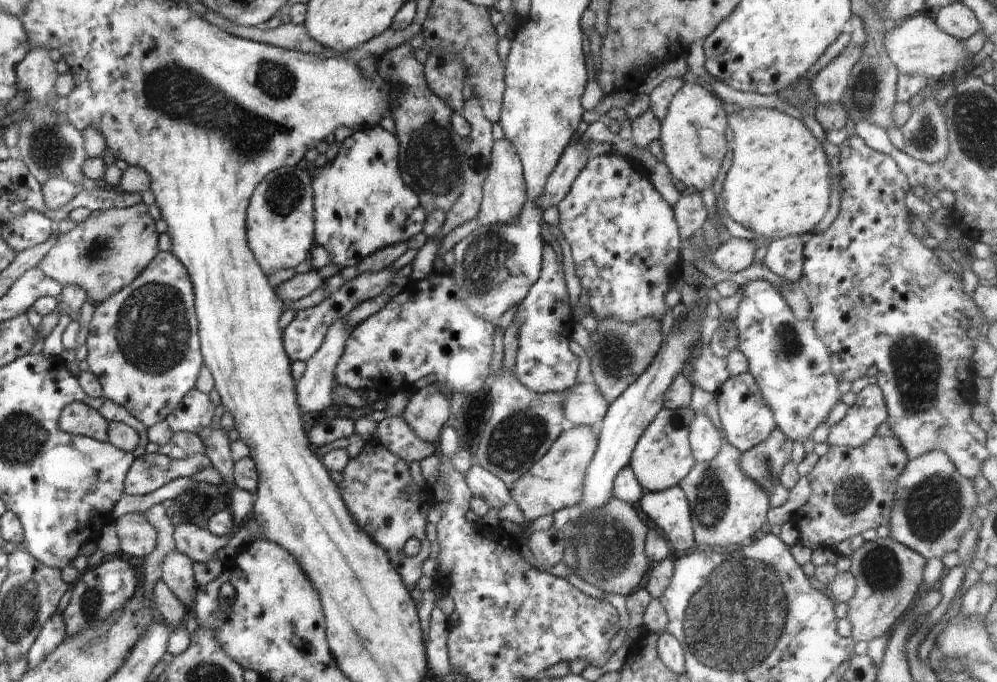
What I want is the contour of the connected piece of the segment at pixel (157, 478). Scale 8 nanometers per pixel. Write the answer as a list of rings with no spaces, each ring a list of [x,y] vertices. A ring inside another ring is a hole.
[[[201,452],[182,459],[172,459],[160,453],[144,453],[137,458],[126,475],[126,494],[146,496],[175,478],[191,477],[210,466],[213,466],[211,460]]]

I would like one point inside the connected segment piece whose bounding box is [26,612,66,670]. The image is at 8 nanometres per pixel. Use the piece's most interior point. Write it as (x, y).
(53, 632)

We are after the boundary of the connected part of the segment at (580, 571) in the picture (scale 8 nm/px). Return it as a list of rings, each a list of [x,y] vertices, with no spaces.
[[[612,497],[600,508],[582,512],[576,521],[571,520],[563,531],[564,533],[564,554],[562,562],[571,569],[571,572],[578,575],[585,582],[594,584],[602,592],[620,594],[620,596],[630,596],[636,592],[640,586],[644,575],[650,571],[650,561],[645,553],[645,540],[649,528],[641,520],[641,512],[637,506],[633,506]]]

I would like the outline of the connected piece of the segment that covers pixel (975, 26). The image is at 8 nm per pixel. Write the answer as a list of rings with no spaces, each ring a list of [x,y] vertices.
[[[962,1],[953,2],[941,8],[935,22],[940,30],[962,41],[981,29],[975,12]]]

